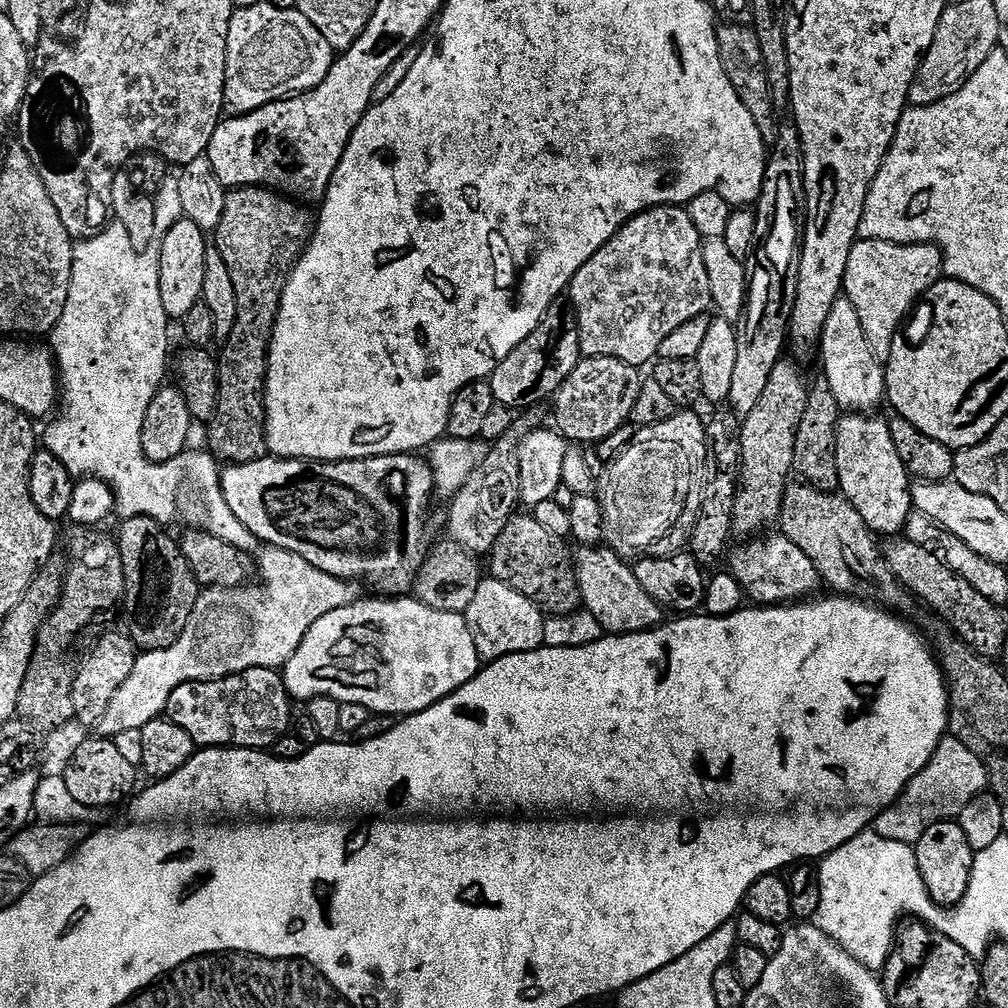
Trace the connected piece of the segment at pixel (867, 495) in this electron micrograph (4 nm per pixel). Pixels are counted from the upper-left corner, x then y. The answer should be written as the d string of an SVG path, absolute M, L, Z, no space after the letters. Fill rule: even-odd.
M844 414L840 417L840 425L836 431L839 491L845 500L852 503L854 510L862 514L862 522L866 522L866 526L873 534L887 538L903 533L908 517L912 515L914 509L910 475L902 458L899 457L898 450L895 449L888 420L876 415L880 414Z

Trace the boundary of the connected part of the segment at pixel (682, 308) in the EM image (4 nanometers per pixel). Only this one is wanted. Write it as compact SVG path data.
M687 207L651 208L640 212L630 222L626 222L616 231L614 238L610 238L610 242L606 242L606 246L602 246L602 250L598 250L598 254L594 254L594 258L590 258L590 262L586 262L586 266L582 266L582 270L578 270L578 274L574 274L571 284L566 289L572 302L572 309L576 311L578 318L581 357L605 356L606 358L618 358L622 362L637 366L645 366L644 364L648 363L651 365L659 357L663 340L670 334L674 334L674 330L678 330L678 326L682 326L682 322L690 322L695 316L703 316L709 311L712 295L710 294L710 278L706 278L706 262L702 262L703 249L704 240L698 234L694 222L690 222Z

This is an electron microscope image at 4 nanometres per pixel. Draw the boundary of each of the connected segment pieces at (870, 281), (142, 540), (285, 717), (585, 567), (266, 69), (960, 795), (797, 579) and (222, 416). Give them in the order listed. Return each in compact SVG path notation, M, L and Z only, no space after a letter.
M857 239L856 245L850 250L850 262L846 262L842 292L847 300L854 302L854 310L858 310L858 322L862 322L866 342L870 342L870 354L874 354L878 363L887 365L890 346L901 331L906 317L924 293L941 279L943 271L944 255L934 244L887 244L881 240Z
M135 516L119 525L118 543L124 567L122 612L128 624L127 635L137 649L157 652L170 645L186 630L190 614L198 602L202 586L194 578L179 543L165 525L149 516Z
M251 668L221 680L186 682L170 694L164 711L174 726L182 726L201 749L271 749L280 736L287 736L293 723L294 701L288 695L283 675L275 668Z
M580 546L574 552L576 585L580 591L583 611L594 614L594 618L598 618L598 626L602 626L605 633L614 636L622 636L626 632L649 632L665 623L665 609L654 602L646 590L642 590L635 571L629 565L627 568L615 551L599 552L600 550L596 546Z
M257 2L249 8L237 8L230 18L230 34L226 38L226 86L224 87L225 105L233 113L253 112L262 106L272 104L289 96L309 92L324 81L332 69L334 49L326 38L306 18L306 14L295 8L279 8L266 2Z
M945 735L930 762L926 762L924 769L904 787L902 794L874 821L874 830L882 838L890 838L890 842L915 846L930 826L943 820L956 820L966 804L988 787L988 771L983 762L966 750L955 736Z
M764 534L741 543L744 545L734 549L732 557L731 552L727 557L727 571L740 583L745 597L756 606L775 606L819 593L816 591L822 588L822 581L814 562L810 562L810 558L806 558L805 552L799 546L794 546L790 538L783 534L768 535L772 534Z
M249 186L247 188L234 188L225 195L224 209L222 210L222 222L218 222L214 233L214 246L218 254L222 254L222 262L226 262L226 270L230 270L230 279L234 281L234 298L238 298L238 318L234 322L234 330L230 330L230 338L223 341L221 352L218 352L218 367L220 377L218 378L218 406L214 418L207 421L208 445L207 451L215 456L217 461L229 464L245 464L261 459L265 455L268 439L266 438L266 414L264 413L264 391L266 390L266 378L268 377L268 351L272 341L272 331L278 318L278 310L282 302L282 290L286 290L286 282L294 270L294 266L300 261L300 253L308 246L314 231L314 216L308 212L309 209L303 203L297 202L267 186Z

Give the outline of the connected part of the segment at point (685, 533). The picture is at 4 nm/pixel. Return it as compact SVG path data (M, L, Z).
M680 410L677 411L675 416L671 416L666 422L658 422L654 426L649 428L640 428L637 431L636 436L633 438L632 443L628 447L620 452L618 457L611 461L605 467L602 473L602 479L598 484L598 499L602 510L604 511L604 540L607 541L617 553L625 554L624 552L640 552L641 557L646 556L673 556L675 552L681 551L689 543L689 536L691 530L695 525L696 513L700 508L699 499L694 498L697 493L701 491L702 487L702 473L704 470L704 460L707 458L707 434L705 432L705 421L699 420L695 416L695 411L692 410Z

